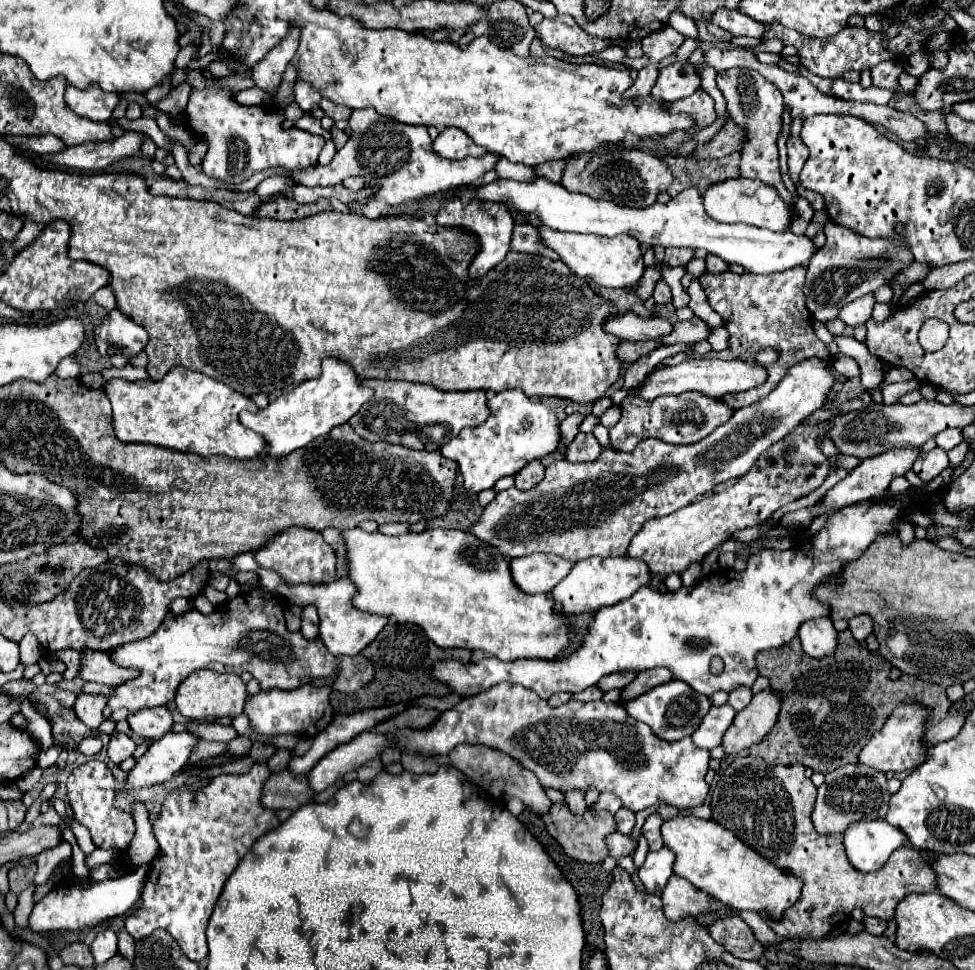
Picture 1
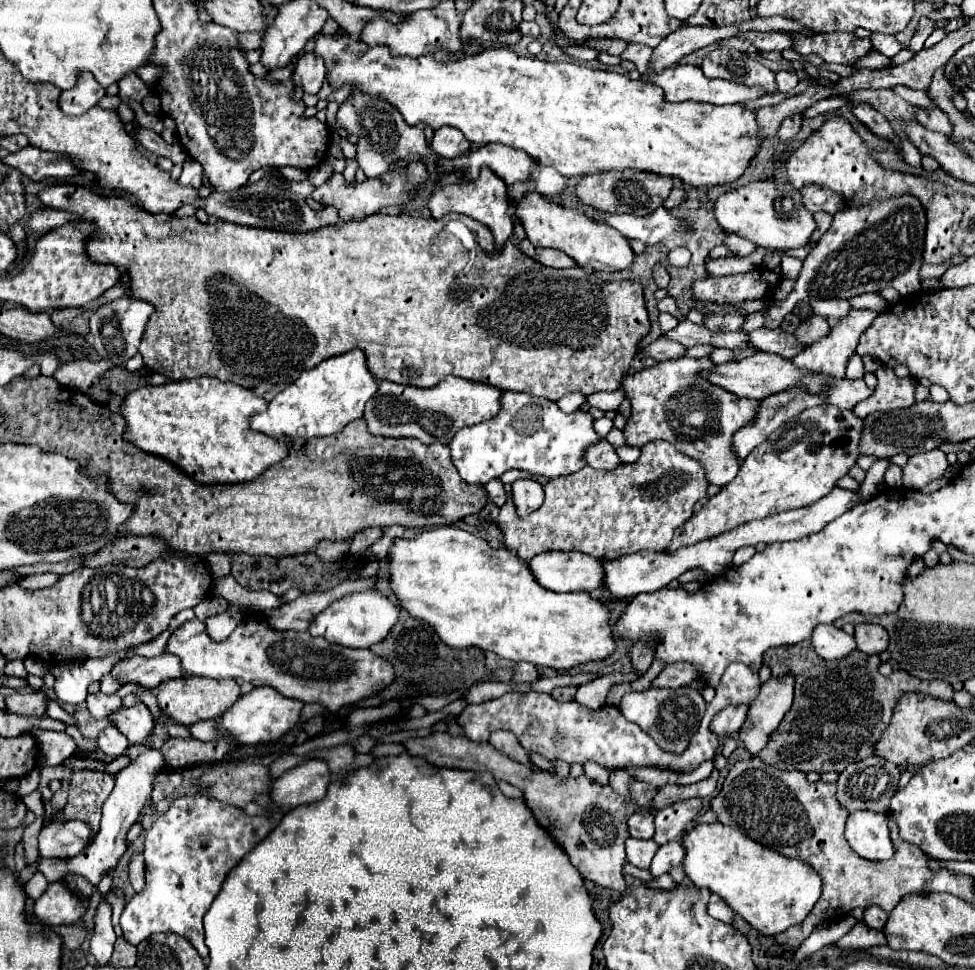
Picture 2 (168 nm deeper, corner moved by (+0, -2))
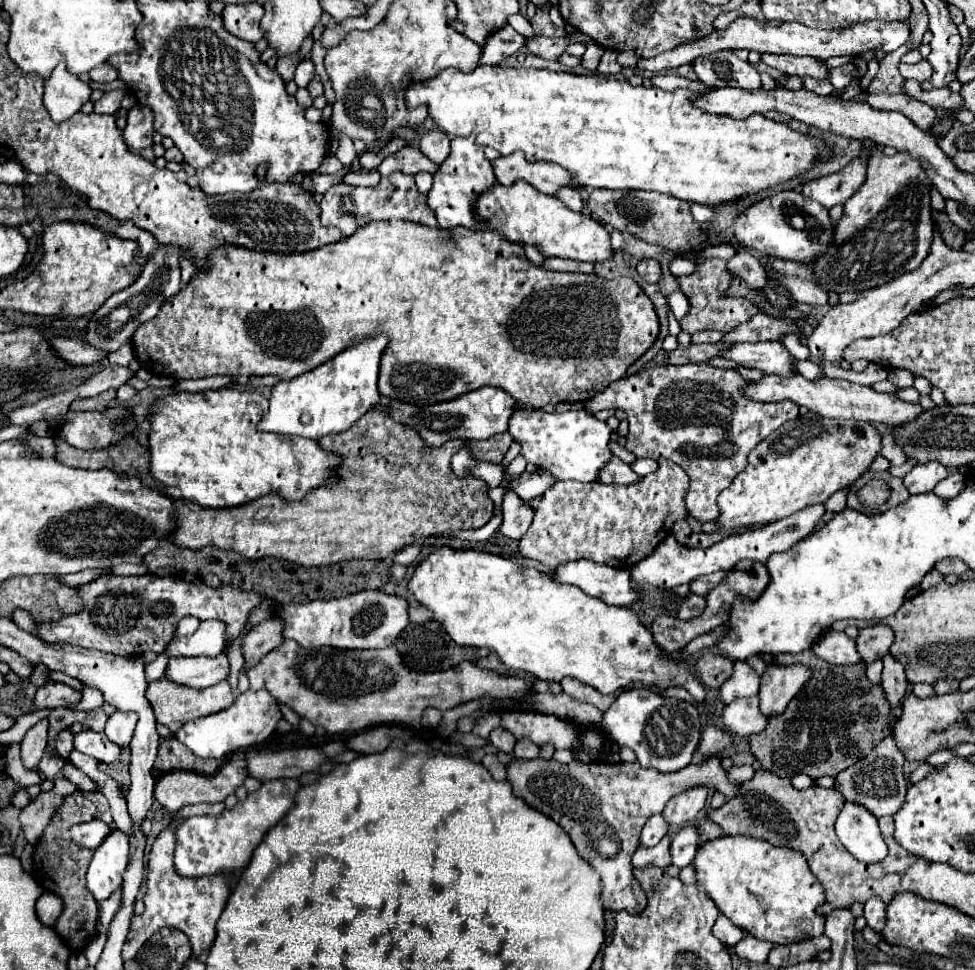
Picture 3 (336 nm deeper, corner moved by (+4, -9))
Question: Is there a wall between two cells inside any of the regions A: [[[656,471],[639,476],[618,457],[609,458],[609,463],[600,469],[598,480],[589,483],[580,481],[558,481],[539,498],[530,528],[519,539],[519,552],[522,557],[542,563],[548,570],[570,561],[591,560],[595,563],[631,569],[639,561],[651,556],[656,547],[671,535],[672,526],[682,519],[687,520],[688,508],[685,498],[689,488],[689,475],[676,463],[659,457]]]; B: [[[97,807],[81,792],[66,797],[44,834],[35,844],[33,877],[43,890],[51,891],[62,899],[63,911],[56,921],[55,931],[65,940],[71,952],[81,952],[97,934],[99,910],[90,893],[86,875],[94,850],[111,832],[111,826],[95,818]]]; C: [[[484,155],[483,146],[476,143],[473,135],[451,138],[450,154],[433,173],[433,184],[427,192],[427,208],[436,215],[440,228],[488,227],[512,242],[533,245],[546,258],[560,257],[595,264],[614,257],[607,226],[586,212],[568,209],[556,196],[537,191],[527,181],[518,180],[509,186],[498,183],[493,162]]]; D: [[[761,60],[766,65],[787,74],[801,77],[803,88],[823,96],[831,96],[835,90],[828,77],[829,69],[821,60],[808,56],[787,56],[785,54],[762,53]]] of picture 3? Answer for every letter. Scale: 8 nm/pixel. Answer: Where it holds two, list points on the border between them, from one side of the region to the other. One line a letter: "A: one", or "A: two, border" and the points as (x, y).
A: two, border (641, 476), (636, 482), (630, 484), (597, 481)
B: two, border (95, 818), (76, 823), (68, 830), (68, 838), (74, 844), (92, 850)
C: two, border (496, 181), (479, 196), (474, 204), (475, 212), (479, 217), (488, 222), (488, 226)
D: two, border (801, 77), (807, 75), (826, 79)

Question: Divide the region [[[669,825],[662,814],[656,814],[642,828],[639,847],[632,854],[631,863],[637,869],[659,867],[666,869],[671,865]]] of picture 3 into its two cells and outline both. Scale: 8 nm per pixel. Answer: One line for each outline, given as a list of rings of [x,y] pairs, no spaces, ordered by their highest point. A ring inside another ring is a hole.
[[[656,814],[646,823],[642,828],[639,838],[639,846],[641,847],[654,847],[658,845],[658,842],[669,834],[669,825],[667,825],[666,820],[663,819],[662,814]]]
[[[667,834],[654,847],[639,846],[636,852],[632,854],[632,866],[637,869],[644,869],[651,866],[666,869],[671,865],[670,845],[670,834]]]

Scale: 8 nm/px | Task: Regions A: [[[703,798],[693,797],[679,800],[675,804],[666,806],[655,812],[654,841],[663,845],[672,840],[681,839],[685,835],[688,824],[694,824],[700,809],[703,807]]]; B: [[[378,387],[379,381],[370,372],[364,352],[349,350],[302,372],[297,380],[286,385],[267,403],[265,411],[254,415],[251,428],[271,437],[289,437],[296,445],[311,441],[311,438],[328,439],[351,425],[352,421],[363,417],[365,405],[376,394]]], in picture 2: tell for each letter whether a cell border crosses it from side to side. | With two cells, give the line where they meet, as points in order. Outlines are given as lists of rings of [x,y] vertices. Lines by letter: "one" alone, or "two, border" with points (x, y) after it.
A: one
B: one

